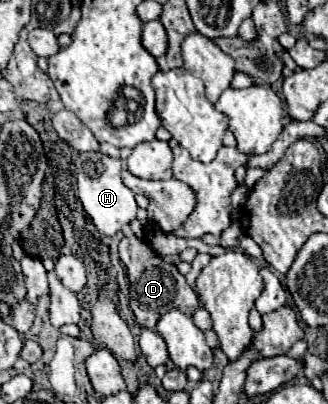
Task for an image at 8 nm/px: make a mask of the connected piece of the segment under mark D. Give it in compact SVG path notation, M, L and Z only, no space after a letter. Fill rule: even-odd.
M128 235L120 241L120 259L128 267L130 277L130 309L136 315L136 323L140 327L154 329L158 319L168 313L170 309L178 309L186 315L194 315L194 311L200 307L198 297L194 289L186 283L186 279L178 273L176 265L162 261L160 255L156 255L142 239Z

